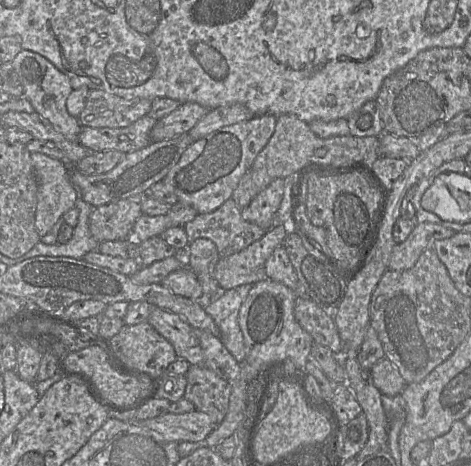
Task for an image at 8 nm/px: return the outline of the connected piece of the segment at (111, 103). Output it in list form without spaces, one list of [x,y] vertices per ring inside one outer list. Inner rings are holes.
[[[90,89],[78,120],[82,127],[123,128],[147,115],[153,100],[123,98],[100,89]]]

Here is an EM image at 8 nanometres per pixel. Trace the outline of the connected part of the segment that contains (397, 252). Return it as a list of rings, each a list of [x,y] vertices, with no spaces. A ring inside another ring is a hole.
[[[419,223],[404,242],[394,246],[388,269],[403,271],[412,268],[424,250],[433,248],[437,240],[450,238],[455,233],[454,230],[436,223]]]

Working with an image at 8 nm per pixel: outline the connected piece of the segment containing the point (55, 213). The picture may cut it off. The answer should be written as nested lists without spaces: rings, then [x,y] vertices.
[[[38,152],[30,157],[38,184],[35,228],[43,237],[60,217],[75,207],[77,190],[70,181],[66,162]]]

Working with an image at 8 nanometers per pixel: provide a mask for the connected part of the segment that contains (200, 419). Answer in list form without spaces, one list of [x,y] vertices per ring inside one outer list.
[[[195,410],[183,414],[168,412],[155,418],[131,423],[157,431],[165,440],[174,442],[203,441],[217,426],[210,415]]]

